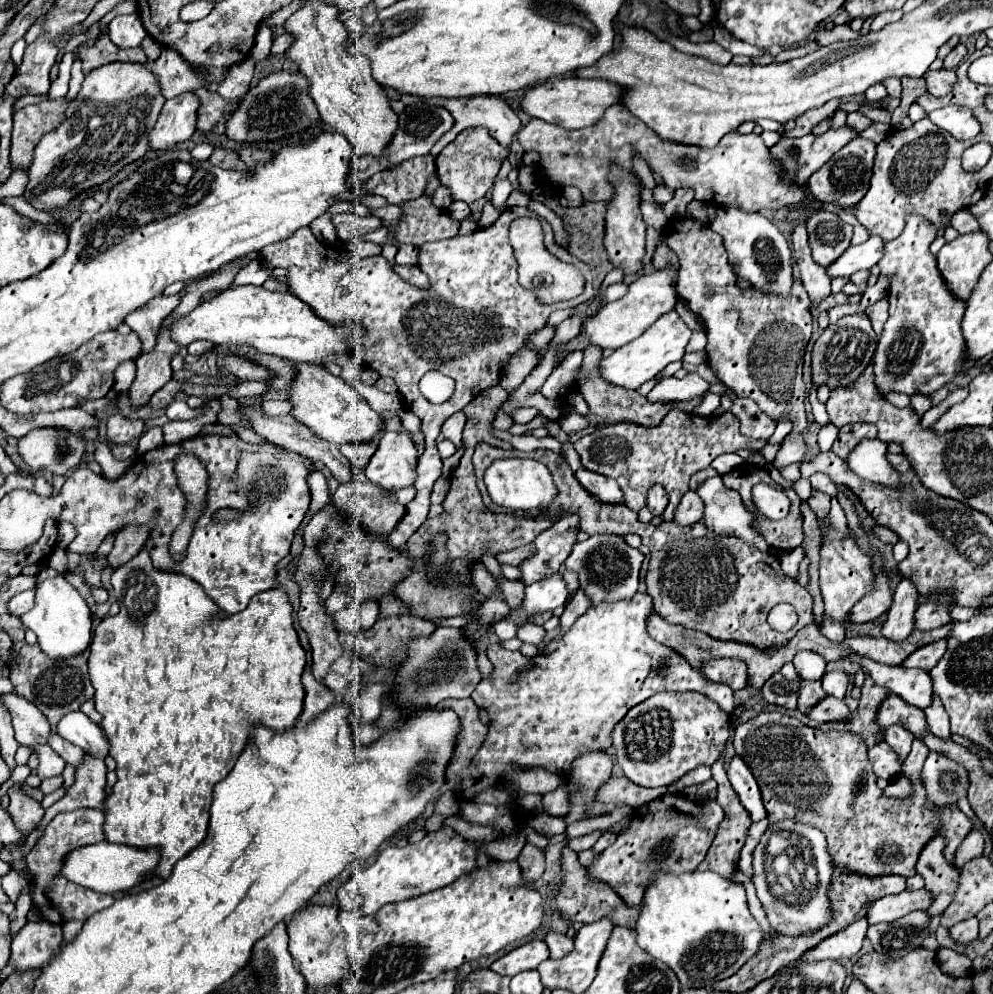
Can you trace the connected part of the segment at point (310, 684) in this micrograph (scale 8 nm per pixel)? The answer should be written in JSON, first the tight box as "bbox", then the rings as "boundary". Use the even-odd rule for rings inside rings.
{"bbox":[300,674,334,724],"boundary":[[[302,674],[302,682],[304,682],[306,698],[304,698],[300,720],[302,724],[306,724],[310,718],[314,718],[314,714],[320,714],[334,702],[334,694],[322,682],[318,682],[312,674]]]}

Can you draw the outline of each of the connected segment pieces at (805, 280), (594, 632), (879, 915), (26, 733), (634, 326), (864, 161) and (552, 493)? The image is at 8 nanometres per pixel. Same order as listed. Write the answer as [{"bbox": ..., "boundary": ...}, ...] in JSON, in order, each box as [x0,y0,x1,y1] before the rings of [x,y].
[{"bbox":[792,222,830,304],"boundary":[[[800,222],[792,232],[792,250],[794,260],[802,274],[802,284],[810,294],[812,304],[824,300],[830,294],[830,276],[826,274],[824,266],[818,266],[812,258],[812,248],[808,246],[808,230],[806,222]]]},{"bbox":[456,592,736,800],"boundary":[[[638,592],[628,602],[592,606],[586,610],[586,614],[582,614],[574,622],[570,632],[560,640],[558,648],[550,656],[526,658],[522,652],[510,652],[504,650],[500,644],[492,644],[486,650],[486,654],[494,664],[494,672],[490,674],[490,678],[482,680],[472,692],[472,700],[482,702],[482,706],[488,710],[492,718],[492,724],[480,752],[474,758],[474,764],[478,768],[464,770],[462,784],[458,786],[456,796],[468,800],[480,792],[480,790],[466,790],[466,778],[472,780],[478,780],[480,776],[498,778],[510,764],[520,768],[542,766],[556,774],[568,774],[570,764],[578,754],[586,750],[608,750],[612,746],[610,732],[614,724],[620,722],[632,706],[640,704],[642,700],[662,690],[700,692],[710,700],[714,700],[724,712],[732,714],[736,704],[734,704],[734,692],[728,684],[708,680],[700,670],[694,670],[682,654],[650,638],[646,622],[652,616],[652,610],[654,602],[648,592]]]},{"bbox":[868,890,934,924],"boundary":[[[916,890],[916,892],[900,892],[892,896],[884,896],[874,906],[868,910],[868,922],[878,924],[878,922],[892,922],[902,916],[906,916],[912,910],[926,910],[934,902],[932,892],[928,890]]]},{"bbox":[2,694,54,746],"boundary":[[[2,694],[2,702],[12,714],[12,726],[16,730],[16,740],[20,746],[40,746],[48,744],[50,734],[54,734],[46,716],[28,700],[18,694]]]},{"bbox":[560,264,680,360],"boundary":[[[668,264],[666,268],[658,268],[654,272],[648,272],[644,276],[640,276],[636,282],[632,282],[628,286],[626,296],[622,296],[616,302],[606,304],[592,322],[588,322],[586,326],[586,334],[578,336],[576,340],[572,340],[568,344],[568,348],[560,354],[560,360],[570,352],[570,350],[584,350],[588,344],[598,344],[600,348],[620,348],[624,344],[628,344],[630,340],[642,336],[646,332],[646,328],[650,328],[662,314],[670,312],[676,304],[676,282],[678,282],[678,274],[680,268]]]},{"bbox":[808,138,876,210],"boundary":[[[864,138],[850,140],[842,150],[838,150],[838,154],[834,154],[834,158],[830,158],[830,162],[826,162],[826,166],[822,166],[820,170],[816,170],[810,176],[808,188],[810,188],[812,196],[824,204],[834,204],[842,210],[854,208],[864,198],[864,194],[868,190],[874,154],[876,154],[874,142],[864,140]]]},{"bbox":[484,458,558,512],"boundary":[[[510,458],[510,460],[496,460],[484,474],[484,482],[488,486],[488,492],[494,500],[494,504],[508,508],[508,510],[538,510],[544,512],[548,506],[556,500],[558,488],[552,480],[550,470],[532,458]]]}]

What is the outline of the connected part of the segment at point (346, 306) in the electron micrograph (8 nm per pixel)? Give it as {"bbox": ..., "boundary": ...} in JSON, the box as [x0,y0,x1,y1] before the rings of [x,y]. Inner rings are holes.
{"bbox":[260,208,596,552],"boundary":[[[506,208],[492,226],[476,230],[470,236],[422,244],[418,266],[430,276],[430,290],[418,290],[404,282],[384,256],[340,260],[339,249],[329,248],[316,240],[308,226],[286,238],[286,242],[276,242],[260,252],[272,266],[288,270],[288,290],[314,308],[320,318],[326,318],[328,322],[356,320],[370,326],[374,338],[370,338],[364,346],[370,352],[370,368],[374,368],[380,376],[394,378],[404,404],[408,406],[406,410],[414,412],[422,420],[426,447],[416,468],[416,498],[406,506],[406,518],[400,520],[386,538],[386,544],[396,552],[406,552],[408,538],[428,518],[430,492],[442,474],[442,459],[436,448],[436,438],[446,418],[462,410],[486,388],[500,382],[500,372],[506,360],[520,348],[530,346],[528,334],[540,330],[550,312],[558,308],[574,308],[588,302],[596,294],[590,268],[570,256],[564,248],[556,246],[552,228],[544,218],[538,220],[544,226],[548,250],[554,252],[556,258],[584,270],[584,291],[581,297],[568,302],[542,304],[534,292],[518,284],[518,266],[508,242],[508,226],[514,218],[532,214],[534,212],[530,208]],[[390,334],[398,334],[398,338],[392,338]],[[428,370],[438,370],[456,380],[456,390],[444,404],[428,402],[418,390],[418,382]]]}

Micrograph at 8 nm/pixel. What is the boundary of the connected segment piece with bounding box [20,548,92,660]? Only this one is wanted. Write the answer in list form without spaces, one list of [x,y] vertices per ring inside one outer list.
[[[56,548],[50,558],[50,566],[58,566],[58,576],[52,580],[44,580],[36,586],[36,606],[20,616],[20,622],[30,628],[38,636],[38,644],[46,656],[52,660],[58,658],[70,658],[78,656],[90,646],[90,630],[92,630],[92,618],[90,618],[90,608],[84,602],[84,598],[78,594],[74,586],[66,582],[62,576],[68,570],[68,558],[66,558],[66,548]]]

